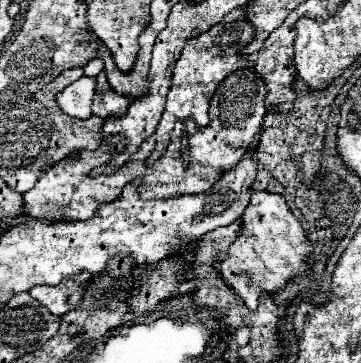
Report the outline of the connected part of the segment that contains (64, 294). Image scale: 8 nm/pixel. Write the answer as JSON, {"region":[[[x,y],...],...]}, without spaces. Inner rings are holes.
{"region":[[[84,272],[84,274],[76,274],[72,278],[66,278],[58,286],[36,286],[30,290],[30,294],[40,304],[44,304],[52,314],[62,316],[78,306],[88,280],[90,280],[90,274]]]}

